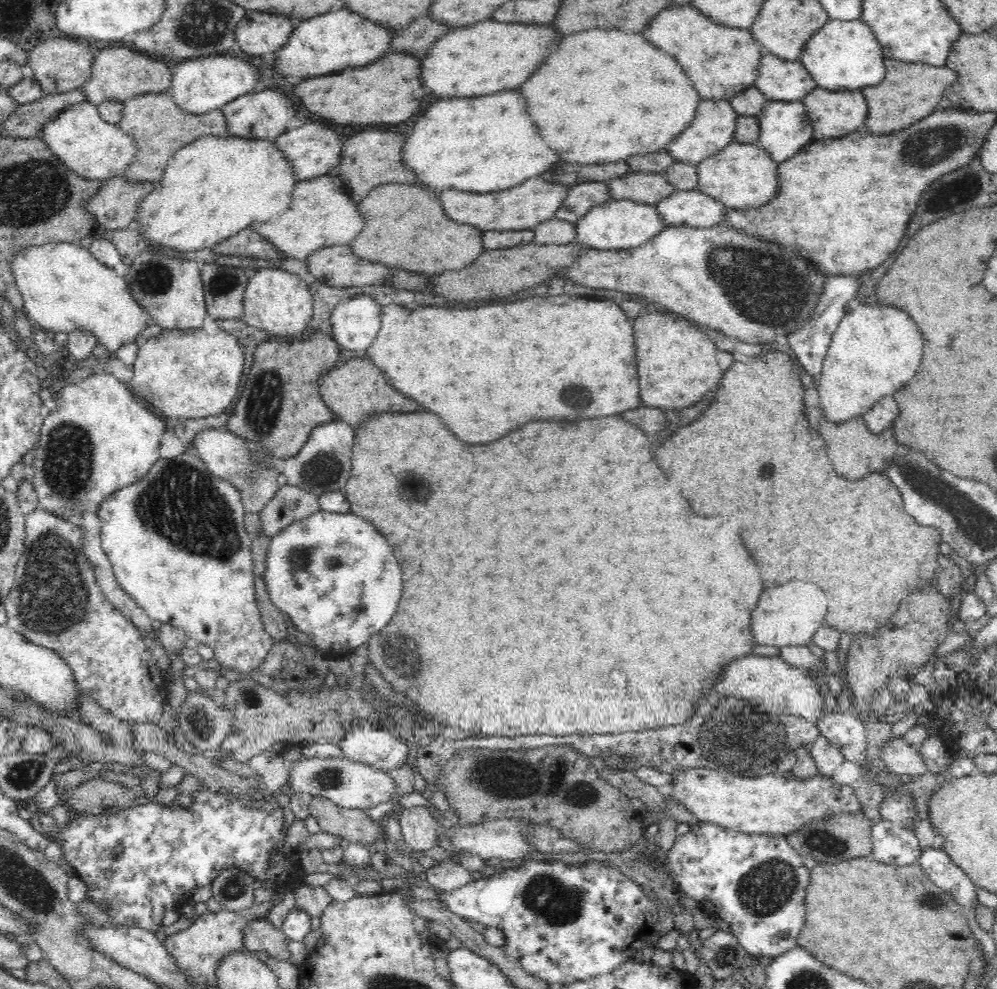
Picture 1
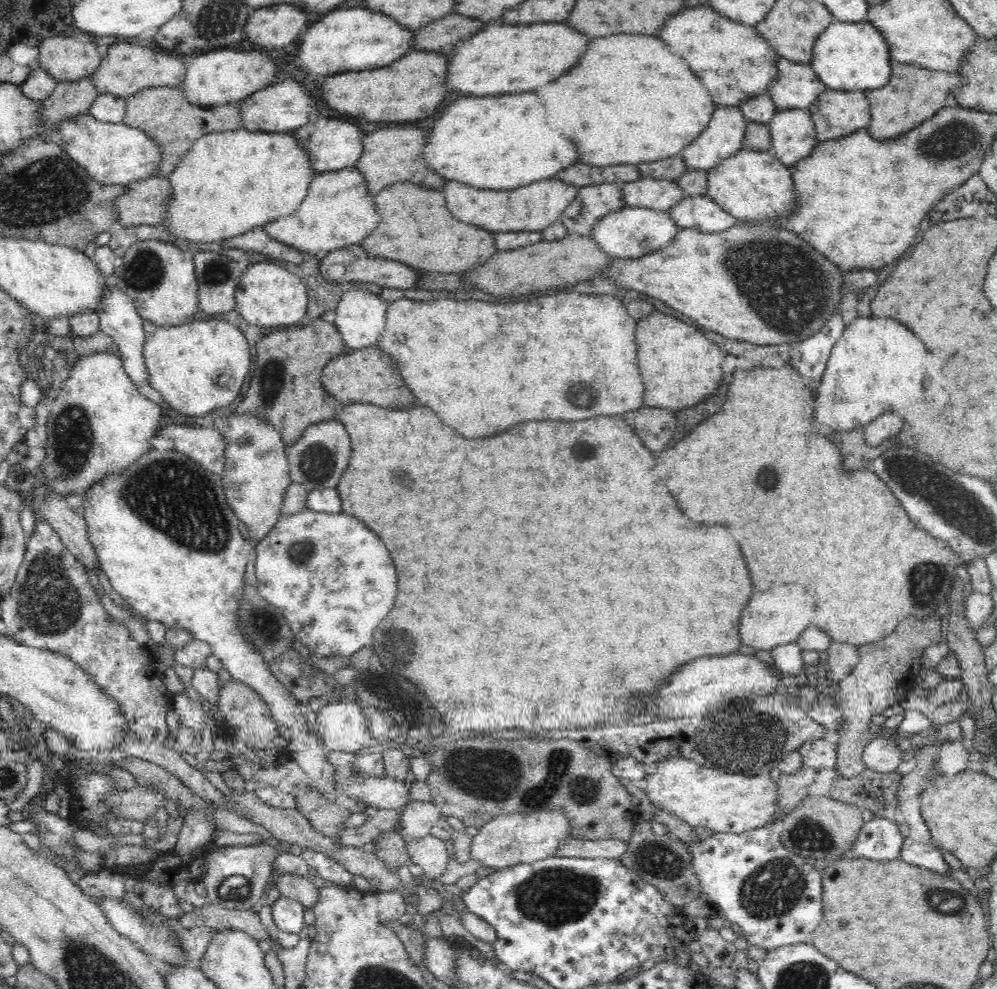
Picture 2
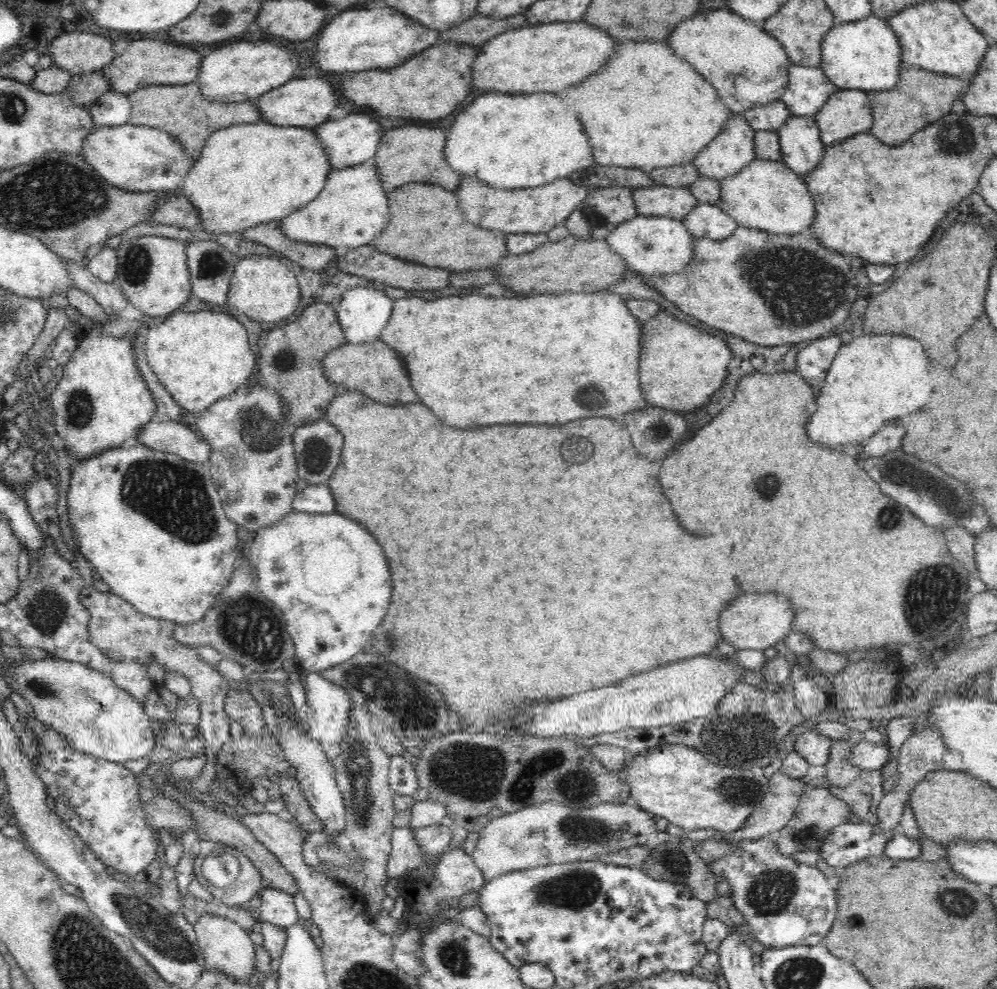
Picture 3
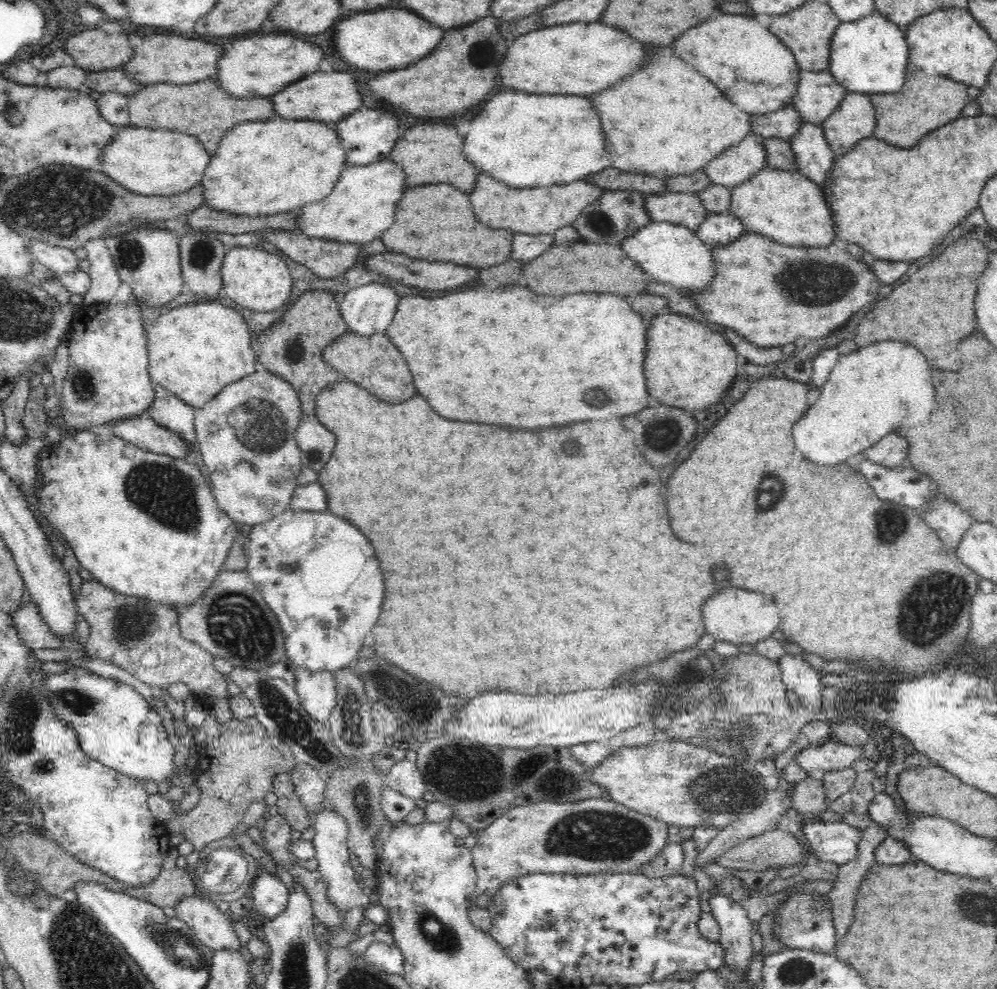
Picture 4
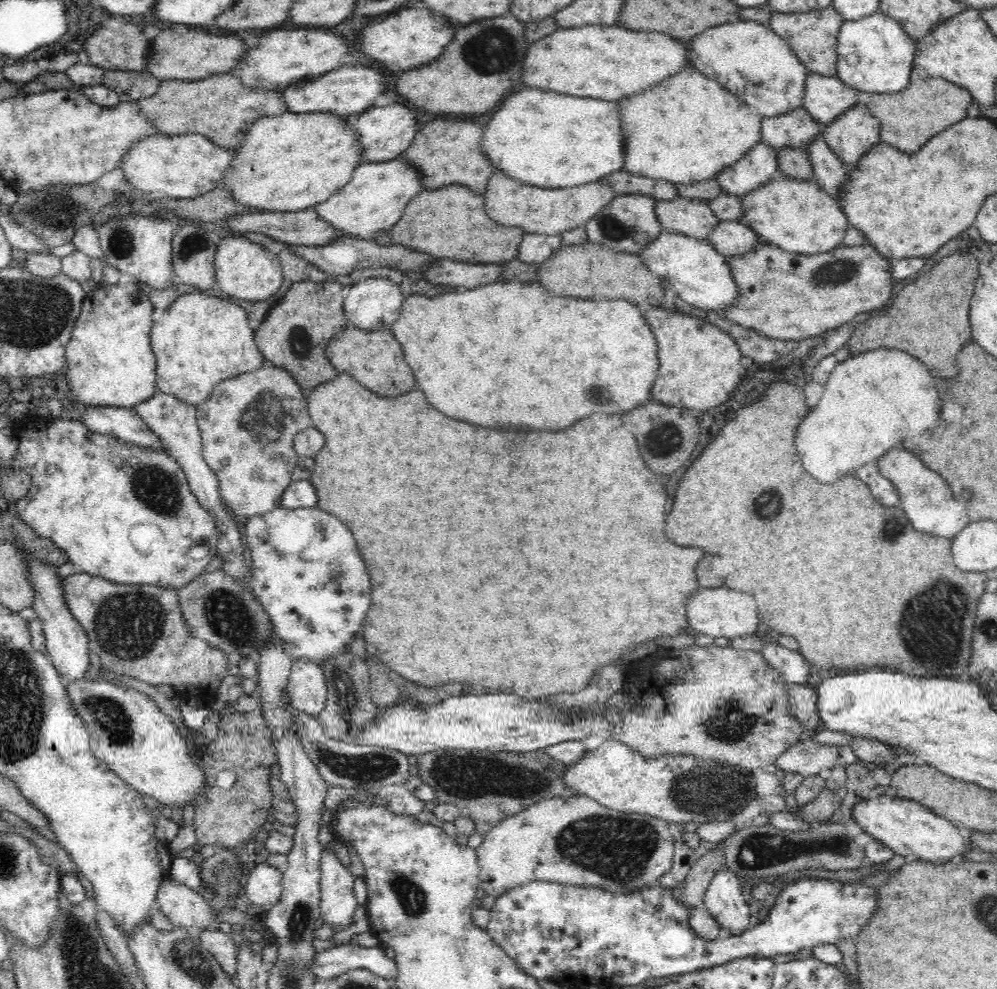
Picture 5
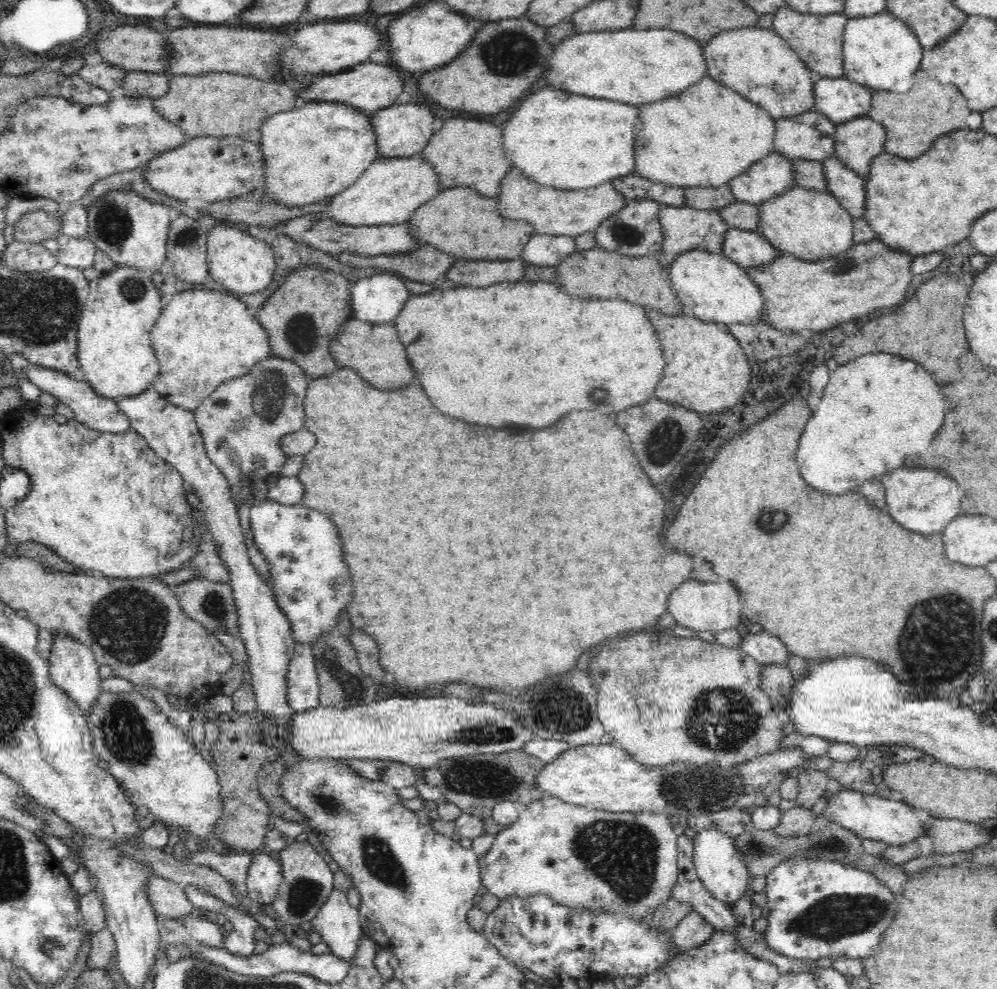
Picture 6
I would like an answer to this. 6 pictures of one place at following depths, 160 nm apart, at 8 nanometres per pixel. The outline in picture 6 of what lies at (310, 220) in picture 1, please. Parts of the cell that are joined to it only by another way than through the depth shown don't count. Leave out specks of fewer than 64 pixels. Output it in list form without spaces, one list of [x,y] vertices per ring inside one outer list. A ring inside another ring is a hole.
[[[416,153],[412,158],[384,158],[377,157],[363,170],[363,173],[356,179],[352,186],[346,190],[335,194],[326,205],[326,214],[329,218],[338,222],[340,225],[352,227],[360,226],[379,226],[394,225],[406,222],[406,218],[410,218],[410,214],[422,204],[426,202],[426,198],[432,198],[440,188],[438,182],[434,182],[434,170],[428,162],[422,160],[421,153]]]

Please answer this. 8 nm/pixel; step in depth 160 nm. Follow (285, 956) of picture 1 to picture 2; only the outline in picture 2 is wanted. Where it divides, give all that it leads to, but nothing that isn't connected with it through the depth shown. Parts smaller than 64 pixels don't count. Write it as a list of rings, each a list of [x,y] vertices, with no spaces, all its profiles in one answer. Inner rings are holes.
[[[208,902],[202,907],[194,907],[192,912],[182,914],[178,921],[180,926],[186,928],[208,925],[216,931],[239,930],[245,932],[258,942],[270,940],[266,926],[260,922],[258,913],[253,910],[222,908],[218,904]]]

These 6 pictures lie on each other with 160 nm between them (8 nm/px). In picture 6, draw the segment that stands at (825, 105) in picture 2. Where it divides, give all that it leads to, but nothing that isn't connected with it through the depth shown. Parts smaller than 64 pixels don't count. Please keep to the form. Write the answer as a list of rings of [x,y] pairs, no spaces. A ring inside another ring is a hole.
[[[868,114],[860,115],[835,125],[833,155],[865,180],[871,158],[884,150],[884,138],[882,123]]]

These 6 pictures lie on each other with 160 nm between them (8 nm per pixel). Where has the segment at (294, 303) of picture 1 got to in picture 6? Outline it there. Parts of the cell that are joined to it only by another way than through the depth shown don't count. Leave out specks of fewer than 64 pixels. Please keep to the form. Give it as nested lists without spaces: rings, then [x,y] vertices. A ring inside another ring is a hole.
[[[218,222],[208,232],[207,259],[210,267],[209,275],[214,281],[222,284],[226,290],[238,294],[256,294],[266,290],[276,273],[276,257],[274,251],[264,241],[255,239],[250,233],[241,232]]]

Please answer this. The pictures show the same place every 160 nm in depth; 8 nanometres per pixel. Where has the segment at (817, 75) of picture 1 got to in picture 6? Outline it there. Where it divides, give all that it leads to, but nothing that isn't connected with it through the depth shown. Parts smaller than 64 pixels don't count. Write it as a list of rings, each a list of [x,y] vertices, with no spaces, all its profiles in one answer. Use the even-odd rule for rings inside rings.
[[[886,10],[867,17],[850,18],[843,34],[843,77],[874,91],[906,92],[914,84],[912,76],[920,66],[922,52],[915,34]]]

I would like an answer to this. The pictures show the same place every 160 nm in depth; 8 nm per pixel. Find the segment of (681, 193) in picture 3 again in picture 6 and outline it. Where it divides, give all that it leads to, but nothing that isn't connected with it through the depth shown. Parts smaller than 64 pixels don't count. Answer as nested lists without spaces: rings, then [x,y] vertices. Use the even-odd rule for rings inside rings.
[[[685,204],[681,207],[663,205],[659,212],[659,222],[663,230],[664,242],[657,257],[659,264],[665,268],[668,268],[671,260],[682,251],[702,247],[702,249],[720,253],[724,233],[729,229],[717,210],[697,210],[696,207]]]

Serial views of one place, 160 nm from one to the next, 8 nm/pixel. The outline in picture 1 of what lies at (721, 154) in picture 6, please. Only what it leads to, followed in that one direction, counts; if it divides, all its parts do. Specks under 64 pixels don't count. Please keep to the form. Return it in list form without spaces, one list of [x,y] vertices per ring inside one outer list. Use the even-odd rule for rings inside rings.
[[[582,30],[578,34],[570,34],[564,36],[560,46],[548,56],[546,62],[540,64],[540,68],[516,90],[520,104],[524,104],[530,120],[534,122],[534,126],[538,128],[540,136],[544,136],[544,140],[548,142],[548,146],[566,162],[578,163],[580,165],[596,165],[602,163],[626,161],[632,154],[644,154],[650,148],[654,152],[662,150],[666,146],[666,142],[670,142],[688,123],[694,118],[698,101],[702,99],[693,86],[686,82],[686,74],[682,74],[682,70],[678,70],[678,63],[672,58],[666,58],[660,50],[654,50],[654,46],[650,46],[650,42],[646,42],[642,38],[642,34],[626,34],[622,30]]]

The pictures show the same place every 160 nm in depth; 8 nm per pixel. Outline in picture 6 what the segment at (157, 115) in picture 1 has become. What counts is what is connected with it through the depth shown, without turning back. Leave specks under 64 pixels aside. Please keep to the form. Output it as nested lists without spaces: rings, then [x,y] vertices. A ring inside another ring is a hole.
[[[210,72],[198,78],[171,76],[166,94],[153,99],[153,107],[159,116],[177,126],[186,139],[202,135],[216,138],[238,136],[258,143],[258,126],[262,126],[264,114],[292,110],[296,106],[294,98],[294,91],[284,84],[270,84],[242,74]]]

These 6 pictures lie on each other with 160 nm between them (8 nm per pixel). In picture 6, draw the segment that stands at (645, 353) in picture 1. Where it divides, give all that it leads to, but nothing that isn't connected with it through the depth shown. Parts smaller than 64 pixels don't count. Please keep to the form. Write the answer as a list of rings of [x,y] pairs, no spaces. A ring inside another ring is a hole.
[[[647,308],[646,314],[658,334],[666,358],[666,372],[656,388],[656,398],[678,402],[680,406],[706,414],[734,406],[746,392],[751,379],[749,359],[746,360],[738,339],[722,325],[696,318],[688,312],[667,315]]]

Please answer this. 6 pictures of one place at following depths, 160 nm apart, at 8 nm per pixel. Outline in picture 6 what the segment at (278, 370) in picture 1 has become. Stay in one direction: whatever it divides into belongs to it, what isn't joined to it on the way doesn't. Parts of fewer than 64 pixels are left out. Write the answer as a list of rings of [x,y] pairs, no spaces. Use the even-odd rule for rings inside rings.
[[[305,265],[298,269],[264,302],[256,319],[267,332],[270,356],[293,361],[303,370],[310,383],[313,379],[330,376],[340,368],[329,348],[340,326],[353,318],[353,312],[349,280],[315,266]]]

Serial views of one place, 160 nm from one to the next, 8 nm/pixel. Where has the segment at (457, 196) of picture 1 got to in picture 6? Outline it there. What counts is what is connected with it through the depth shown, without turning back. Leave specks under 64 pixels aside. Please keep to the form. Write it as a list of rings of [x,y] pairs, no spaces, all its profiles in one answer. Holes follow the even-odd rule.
[[[510,170],[500,182],[498,212],[502,218],[508,220],[526,220],[538,234],[574,238],[587,232],[595,232],[606,218],[622,210],[626,202],[627,200],[613,187],[611,181],[587,189],[554,190],[554,188],[534,186],[534,182],[522,178],[518,170]]]

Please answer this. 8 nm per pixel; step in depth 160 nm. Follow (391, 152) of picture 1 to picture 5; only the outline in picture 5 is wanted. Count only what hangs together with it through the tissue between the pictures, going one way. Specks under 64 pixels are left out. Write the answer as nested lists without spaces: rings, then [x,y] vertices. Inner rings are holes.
[[[436,120],[424,124],[418,130],[410,148],[406,149],[406,160],[420,172],[422,186],[428,190],[436,190],[438,186],[450,186],[458,182],[468,190],[482,194],[492,174],[492,166],[490,162],[486,162],[486,158],[482,158],[482,154],[478,154],[478,134],[482,134],[482,128],[472,122]]]

